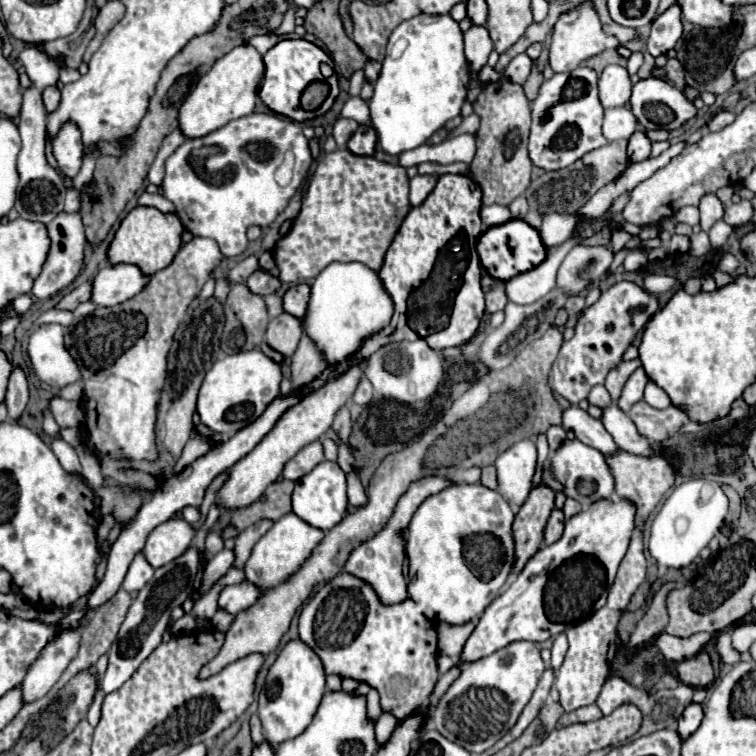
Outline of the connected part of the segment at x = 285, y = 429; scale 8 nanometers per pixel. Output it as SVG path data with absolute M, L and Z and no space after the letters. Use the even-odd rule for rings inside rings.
M364 362L358 364L356 368L352 368L352 372L348 372L348 376L340 376L340 380L332 380L332 384L324 384L324 388L320 388L320 392L312 392L312 396L306 396L304 400L300 400L300 404L296 404L288 412L284 412L284 416L256 444L256 448L228 470L228 478L216 492L216 506L220 510L236 510L236 508L240 510L240 508L246 508L246 506L258 502L260 496L264 494L264 490L274 480L280 478L284 464L300 448L308 446L310 442L316 442L320 436L326 434L326 430L332 426L332 420L334 420L334 414L338 412L338 408L344 406L346 400L356 390L356 380L360 380L360 376L362 376L362 372L360 372L362 366L364 366Z

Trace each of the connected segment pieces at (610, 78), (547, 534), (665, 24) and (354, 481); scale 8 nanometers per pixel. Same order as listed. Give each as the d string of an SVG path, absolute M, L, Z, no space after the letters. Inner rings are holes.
M610 64L602 72L598 80L598 90L600 90L600 102L604 108L614 108L614 106L624 106L630 100L630 76L624 66Z
M554 508L548 518L548 524L544 528L544 542L546 544L556 542L562 536L562 530L564 530L564 514L562 514L562 510Z
M672 4L672 8L668 8L668 12L664 12L664 16L654 18L650 36L646 40L646 48L654 58L658 58L660 54L666 54L668 50L672 50L680 36L682 36L680 8L676 8L676 4Z
M354 472L348 474L348 500L352 506L360 506L366 504L366 496L364 496L364 488L358 480L358 476Z

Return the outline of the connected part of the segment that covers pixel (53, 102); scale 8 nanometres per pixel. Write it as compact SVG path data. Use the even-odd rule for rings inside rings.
M48 86L44 92L42 92L42 102L44 102L44 108L48 114L52 114L56 108L58 108L58 102L60 102L60 90L56 86Z

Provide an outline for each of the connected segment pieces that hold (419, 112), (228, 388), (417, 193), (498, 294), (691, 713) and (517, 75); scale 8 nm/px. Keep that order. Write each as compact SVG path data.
M418 14L396 26L386 46L380 76L374 82L374 94L368 100L378 146L390 156L418 148L432 136L432 132L460 116L470 82L468 70L462 32L458 22L448 14Z
M260 350L226 356L224 360L214 362L214 366L208 370L198 392L196 412L202 424L208 426L212 432L232 436L240 428L256 420L264 412L264 408L280 394L280 380L280 366Z
M416 176L410 180L410 204L412 206L420 206L428 194L434 190L436 180L434 176Z
M498 284L492 292L486 294L486 310L488 312L496 312L496 310L504 308L504 304L506 304L506 294L504 294L502 284Z
M690 704L682 716L678 718L678 734L682 740L686 740L688 736L692 736L696 732L696 728L700 726L700 720L702 720L702 706L700 704Z
M518 54L516 58L510 60L510 64L504 70L504 76L516 84L524 84L524 80L528 78L532 70L532 60L526 54Z

